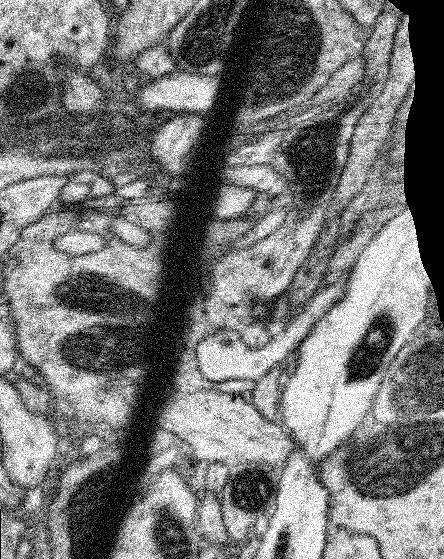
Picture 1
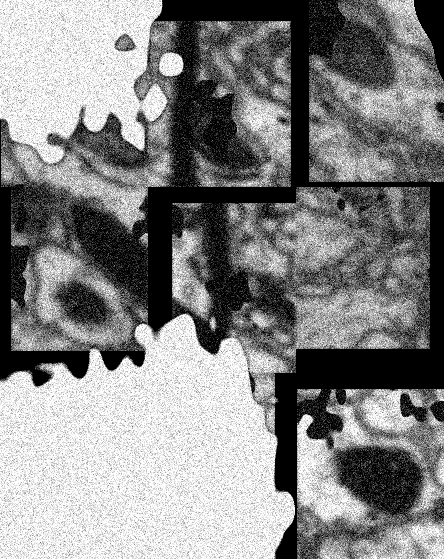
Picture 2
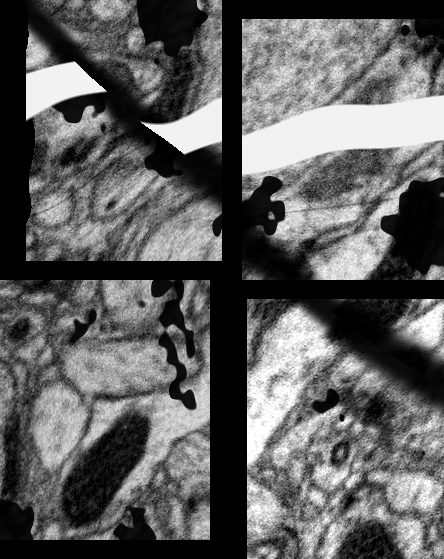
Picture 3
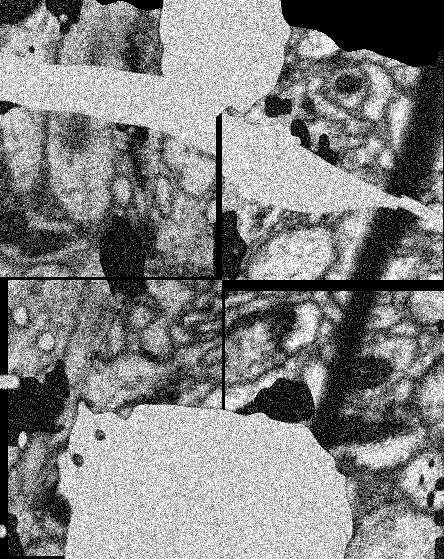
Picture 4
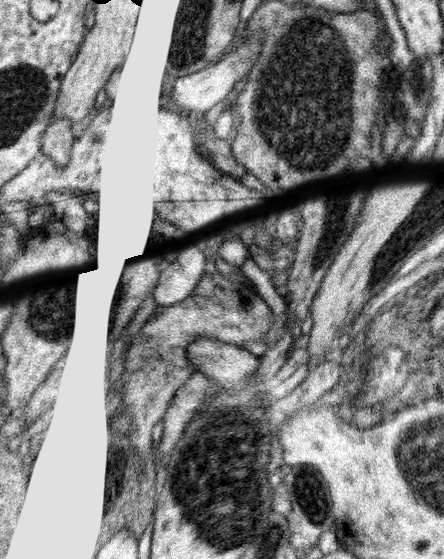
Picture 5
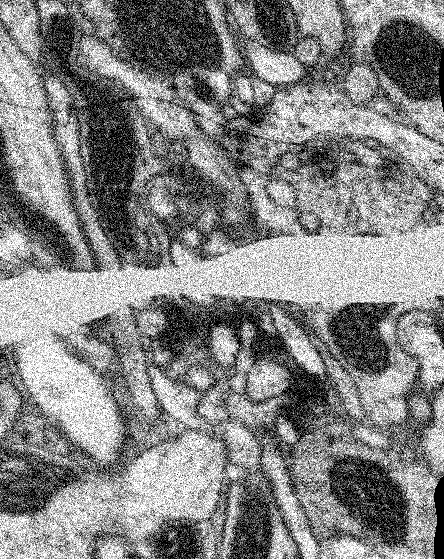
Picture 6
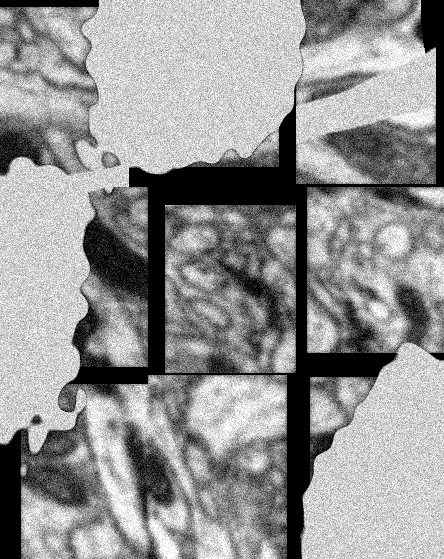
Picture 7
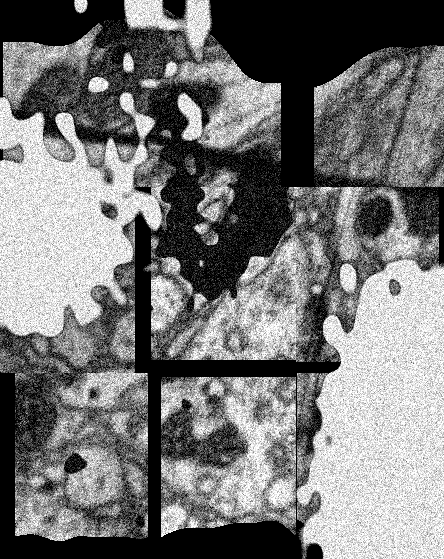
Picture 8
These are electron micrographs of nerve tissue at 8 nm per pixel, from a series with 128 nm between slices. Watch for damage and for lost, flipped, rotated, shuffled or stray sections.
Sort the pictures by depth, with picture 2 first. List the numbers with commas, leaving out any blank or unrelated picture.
2, 3, 4, 7, 8, 1, 6, 5

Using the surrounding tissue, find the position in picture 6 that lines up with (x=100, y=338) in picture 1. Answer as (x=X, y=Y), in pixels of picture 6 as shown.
(x=373, y=339)

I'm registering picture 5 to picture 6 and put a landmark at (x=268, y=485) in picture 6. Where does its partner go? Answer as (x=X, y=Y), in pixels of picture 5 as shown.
(x=191, y=450)

